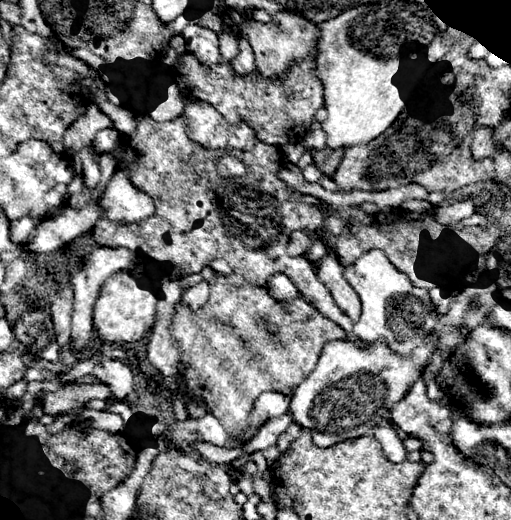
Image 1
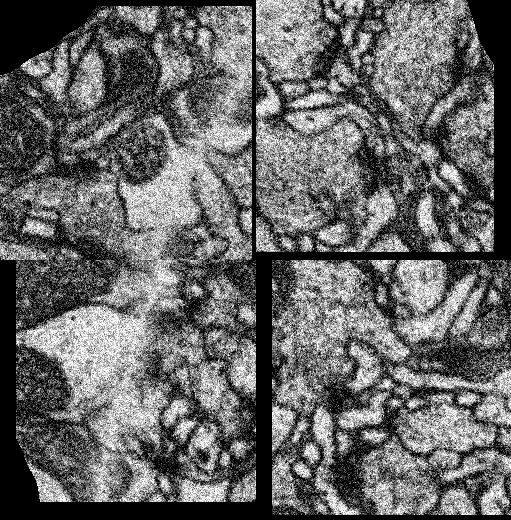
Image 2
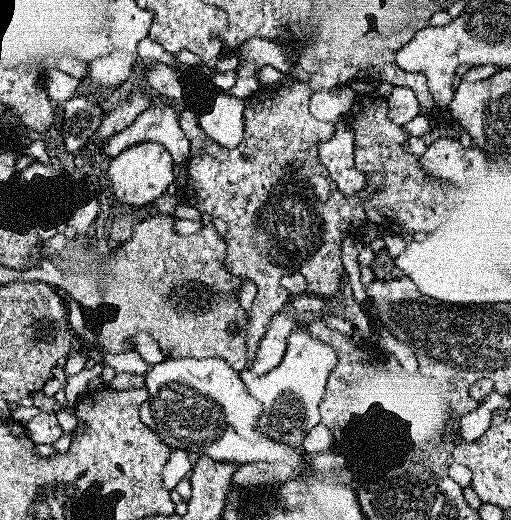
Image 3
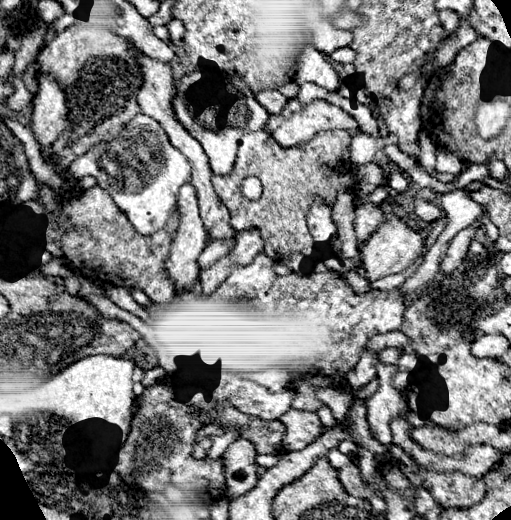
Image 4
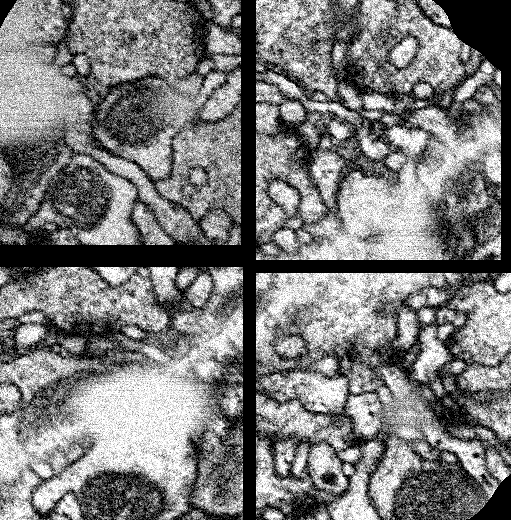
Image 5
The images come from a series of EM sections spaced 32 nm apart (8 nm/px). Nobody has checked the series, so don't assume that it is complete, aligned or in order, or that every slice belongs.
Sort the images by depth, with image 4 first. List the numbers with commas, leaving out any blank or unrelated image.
4, 5, 2, 1, 3

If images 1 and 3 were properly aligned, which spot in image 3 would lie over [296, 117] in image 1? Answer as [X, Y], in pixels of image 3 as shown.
[403, 217]

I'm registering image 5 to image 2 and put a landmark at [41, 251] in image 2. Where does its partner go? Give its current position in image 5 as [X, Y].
[45, 354]

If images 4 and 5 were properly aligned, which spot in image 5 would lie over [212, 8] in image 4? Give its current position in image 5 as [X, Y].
[105, 27]

